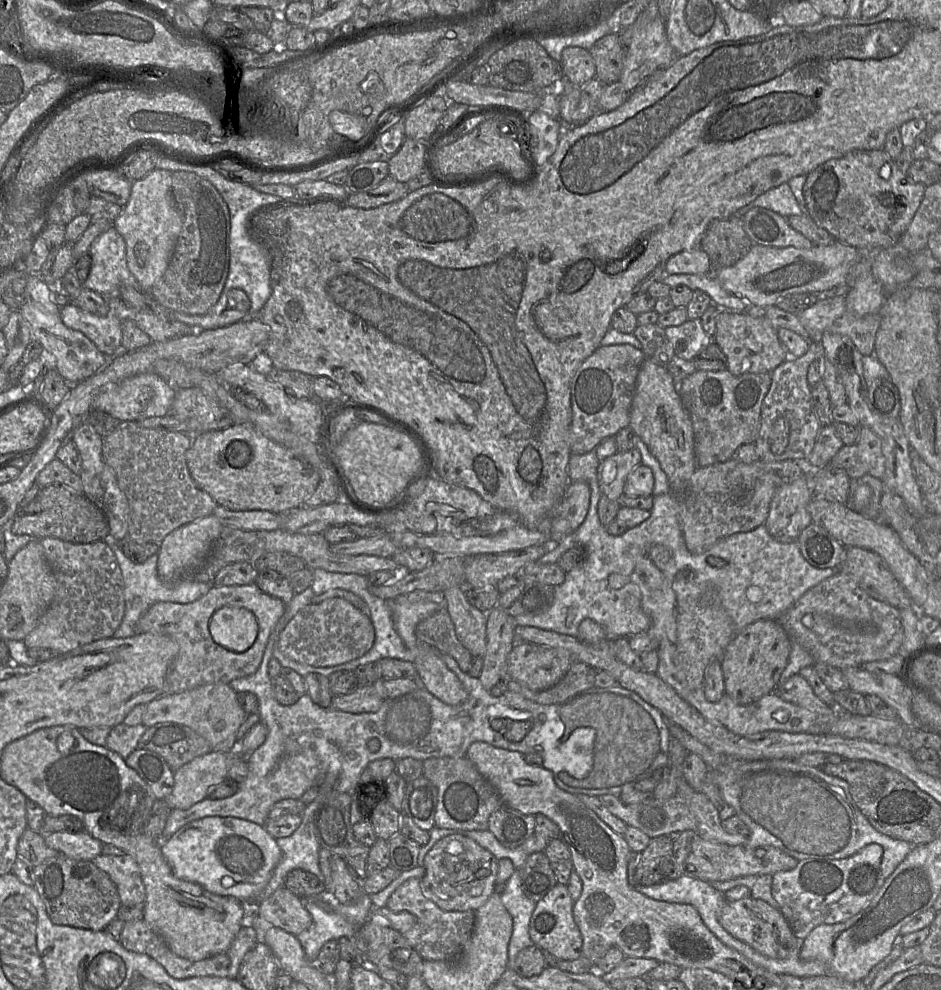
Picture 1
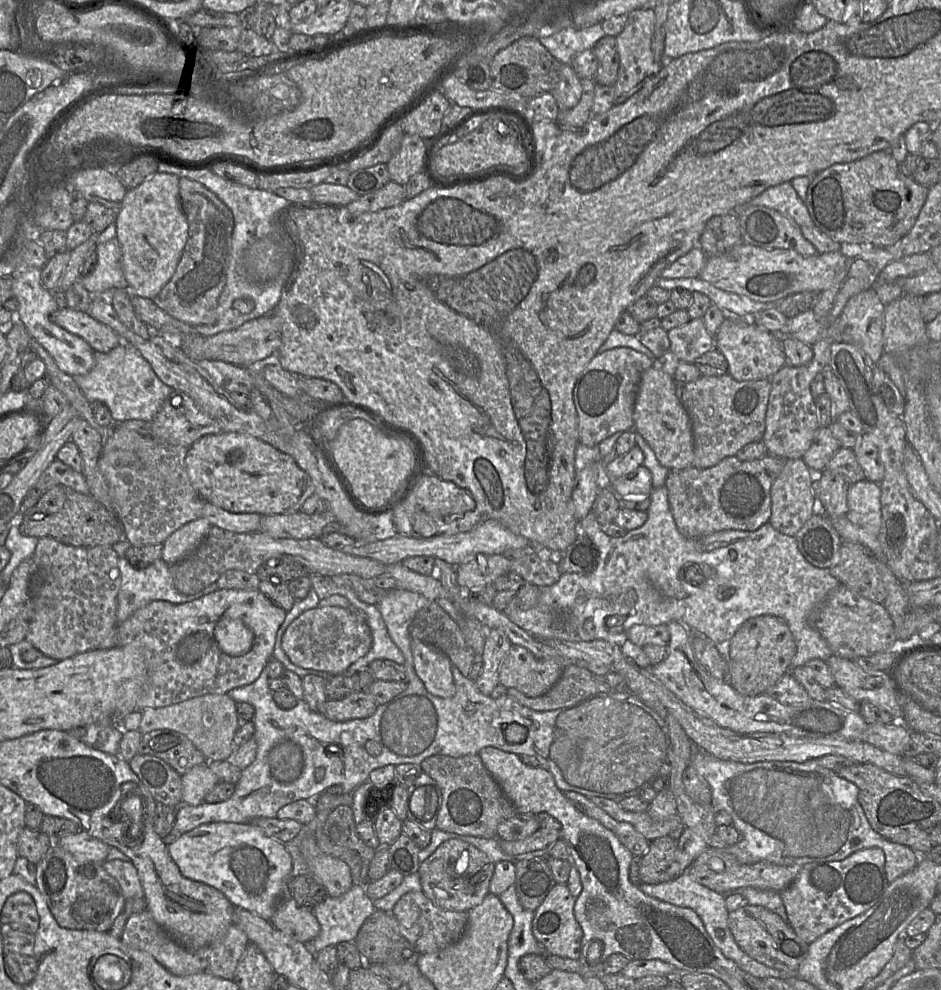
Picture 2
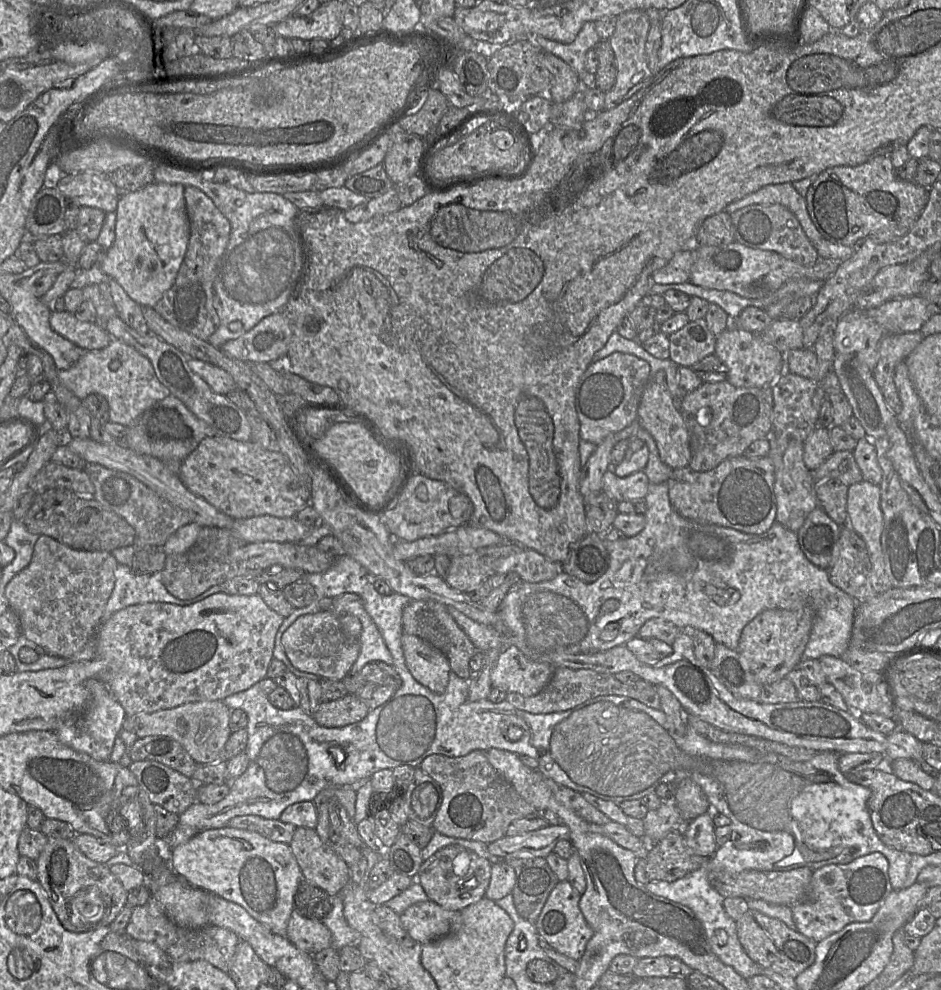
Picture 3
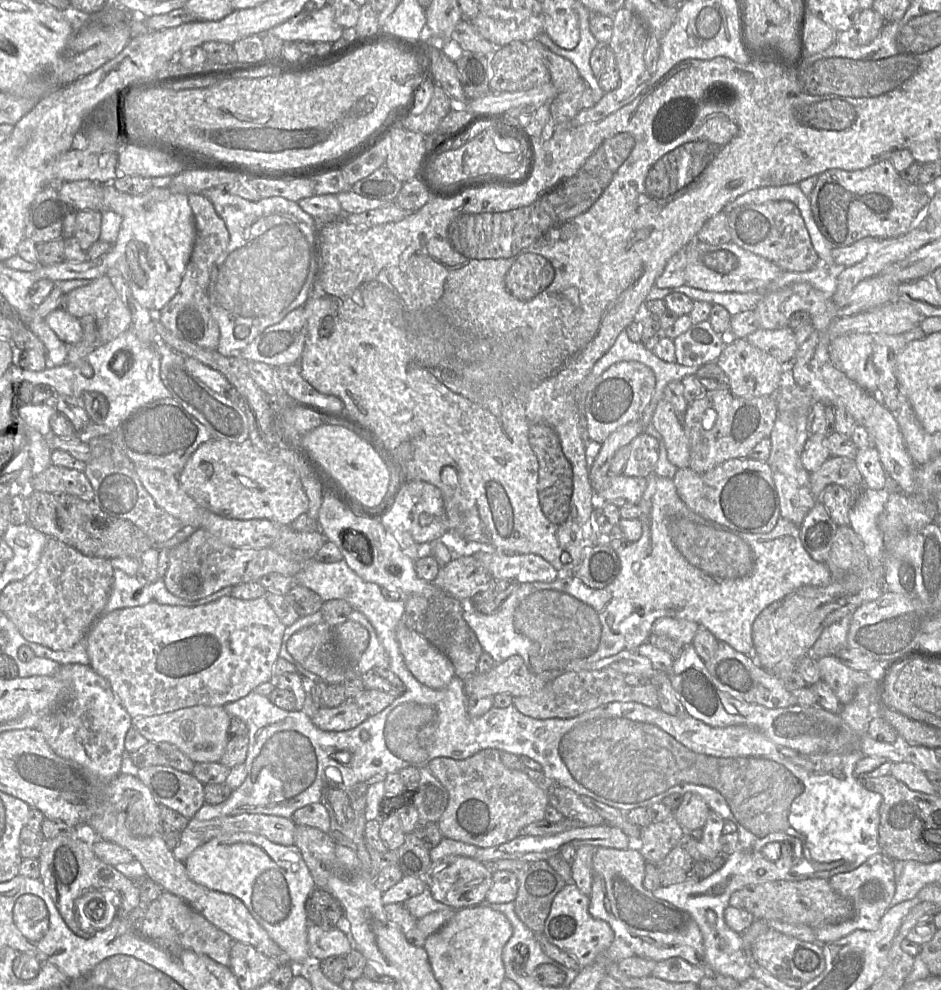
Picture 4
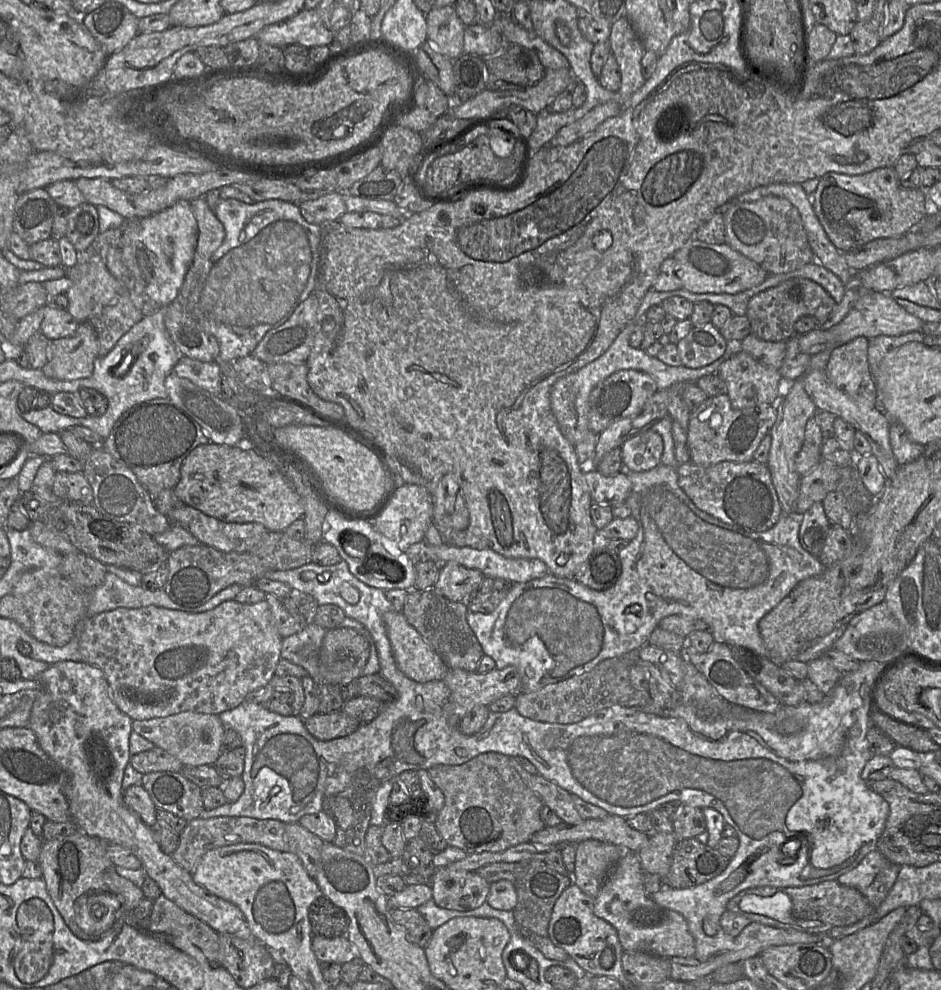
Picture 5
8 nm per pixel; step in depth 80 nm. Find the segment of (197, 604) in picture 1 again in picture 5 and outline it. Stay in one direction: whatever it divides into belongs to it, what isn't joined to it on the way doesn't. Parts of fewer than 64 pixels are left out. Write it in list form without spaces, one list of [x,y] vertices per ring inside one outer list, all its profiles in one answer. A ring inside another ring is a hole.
[[[229,600],[202,613],[153,605],[102,612],[86,620],[79,640],[79,653],[81,662],[104,673],[115,704],[135,721],[186,711],[219,715],[234,709],[250,692],[270,684],[281,659],[282,641],[265,600],[256,604]]]

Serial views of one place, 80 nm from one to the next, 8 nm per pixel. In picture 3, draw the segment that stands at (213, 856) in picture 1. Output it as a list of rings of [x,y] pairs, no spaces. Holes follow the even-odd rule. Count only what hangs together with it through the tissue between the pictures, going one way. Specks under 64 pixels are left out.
[[[225,826],[202,830],[167,853],[173,871],[188,884],[242,906],[273,933],[286,936],[294,896],[304,879],[289,844]]]

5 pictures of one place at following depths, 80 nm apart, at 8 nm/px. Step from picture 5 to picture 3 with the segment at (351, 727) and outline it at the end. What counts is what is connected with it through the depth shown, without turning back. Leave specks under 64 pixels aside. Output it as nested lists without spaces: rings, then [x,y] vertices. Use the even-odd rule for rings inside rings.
[[[347,694],[333,702],[322,702],[313,718],[322,727],[340,728],[363,720],[370,711],[358,696]]]

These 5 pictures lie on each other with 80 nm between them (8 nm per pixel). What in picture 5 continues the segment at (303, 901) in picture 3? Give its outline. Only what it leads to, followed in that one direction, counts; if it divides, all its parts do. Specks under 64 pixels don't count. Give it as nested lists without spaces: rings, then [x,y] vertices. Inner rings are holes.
[[[321,895],[309,907],[309,920],[313,935],[333,938],[346,935],[349,917],[339,906]]]

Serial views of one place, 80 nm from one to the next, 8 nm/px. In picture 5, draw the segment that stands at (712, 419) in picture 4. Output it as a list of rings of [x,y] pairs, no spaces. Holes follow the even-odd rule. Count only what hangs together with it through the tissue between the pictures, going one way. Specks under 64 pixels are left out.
[[[727,394],[708,397],[690,414],[686,431],[690,462],[709,467],[720,462],[750,462],[762,439],[770,434],[777,417],[773,404],[763,404],[744,410],[734,409]]]

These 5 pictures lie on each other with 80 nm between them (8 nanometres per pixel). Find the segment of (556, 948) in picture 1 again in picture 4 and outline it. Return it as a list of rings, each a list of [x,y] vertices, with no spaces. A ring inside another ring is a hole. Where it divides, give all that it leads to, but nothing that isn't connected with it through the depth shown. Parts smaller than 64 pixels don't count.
[[[575,883],[566,884],[554,897],[545,921],[543,935],[571,957],[580,968],[594,963],[598,955],[605,952],[614,940],[610,925],[594,918],[589,913],[589,896],[583,894]]]

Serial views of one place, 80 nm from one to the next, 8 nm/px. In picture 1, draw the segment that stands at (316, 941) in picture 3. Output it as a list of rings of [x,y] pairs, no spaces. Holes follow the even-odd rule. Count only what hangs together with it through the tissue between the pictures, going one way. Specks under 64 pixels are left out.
[[[279,888],[255,906],[255,913],[265,921],[297,936],[312,924],[303,900],[286,888]]]

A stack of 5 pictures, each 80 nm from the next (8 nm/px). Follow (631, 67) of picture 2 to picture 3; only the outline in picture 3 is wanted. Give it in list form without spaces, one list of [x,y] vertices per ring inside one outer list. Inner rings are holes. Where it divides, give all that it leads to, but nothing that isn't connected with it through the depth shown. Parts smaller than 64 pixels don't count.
[[[630,10],[617,16],[615,31],[608,40],[615,55],[617,76],[614,86],[605,92],[604,110],[630,98],[630,92],[636,84],[652,77],[653,72],[648,67],[646,55],[650,25],[651,13],[644,10]]]

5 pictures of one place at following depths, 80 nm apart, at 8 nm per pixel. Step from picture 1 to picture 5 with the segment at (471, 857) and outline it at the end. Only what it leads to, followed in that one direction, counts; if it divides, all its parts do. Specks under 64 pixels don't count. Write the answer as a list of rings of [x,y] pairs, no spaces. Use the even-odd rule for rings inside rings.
[[[436,868],[430,879],[432,898],[441,908],[467,911],[487,901],[490,883],[475,871]]]

